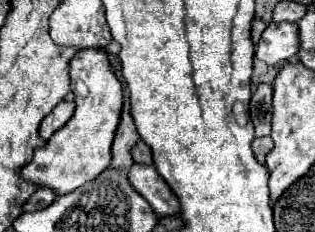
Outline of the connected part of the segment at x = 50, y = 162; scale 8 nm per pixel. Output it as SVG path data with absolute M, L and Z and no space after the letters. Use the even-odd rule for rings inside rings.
M83 49L77 51L75 57L71 59L69 65L69 75L71 75L71 91L75 93L75 113L73 119L69 119L69 123L65 123L65 127L61 127L57 133L53 133L53 137L45 143L45 147L39 147L31 159L31 163L25 165L25 169L21 171L25 181L37 183L41 187L49 187L55 193L71 193L79 187L83 187L85 183L93 181L101 171L105 171L111 163L111 143L115 137L115 131L119 127L121 121L121 111L123 111L123 85L117 79L111 61L109 61L109 53L107 49Z

